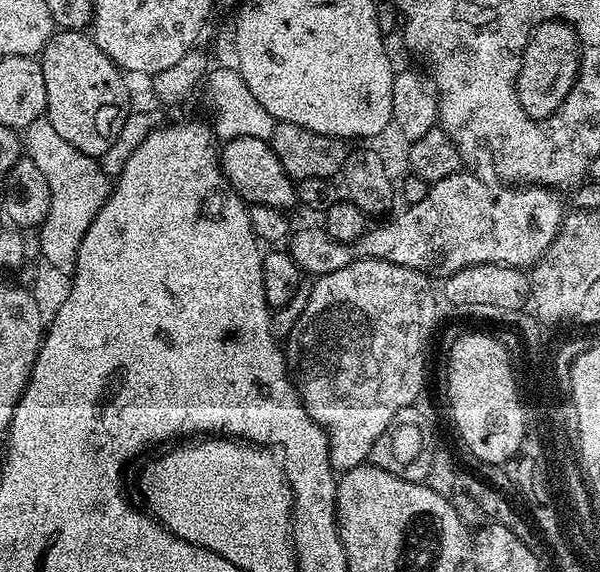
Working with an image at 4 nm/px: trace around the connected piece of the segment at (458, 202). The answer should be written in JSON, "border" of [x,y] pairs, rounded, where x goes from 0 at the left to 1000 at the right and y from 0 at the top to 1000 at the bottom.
{"border":[[[763,301],[717,323],[712,343],[690,360],[677,358],[663,381],[642,388],[637,395],[617,393],[588,423],[558,420],[540,399],[502,402],[478,423],[478,442],[510,481],[533,483],[565,476],[578,462],[597,458],[600,451],[637,451],[665,462],[672,469],[700,472],[710,483],[740,490],[780,465],[858,465],[887,469],[908,446],[915,428],[935,402],[945,362],[935,355],[937,341],[913,325],[880,322],[817,322],[792,304]]]}

